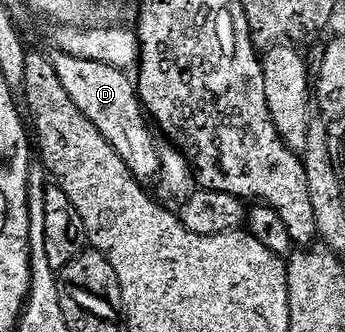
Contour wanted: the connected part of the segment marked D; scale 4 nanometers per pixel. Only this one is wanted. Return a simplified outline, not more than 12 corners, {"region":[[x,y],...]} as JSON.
{"region":[[59,53],[70,101],[134,178],[162,171],[162,147],[129,72]]}

